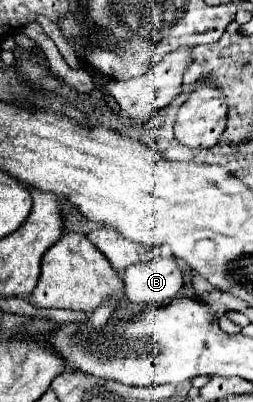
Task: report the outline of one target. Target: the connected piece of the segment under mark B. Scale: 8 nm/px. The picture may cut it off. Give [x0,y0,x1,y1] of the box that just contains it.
[125,256,183,304]

